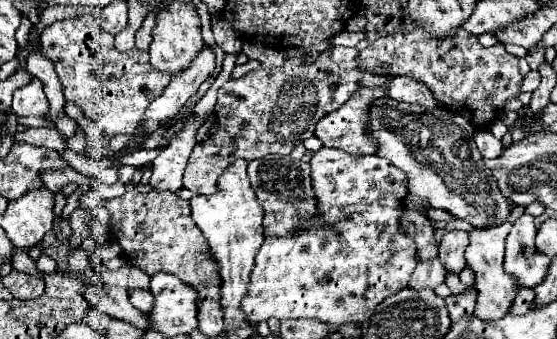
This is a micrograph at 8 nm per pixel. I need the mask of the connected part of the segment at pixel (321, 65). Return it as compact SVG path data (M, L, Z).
M332 47L322 53L312 51L304 57L286 59L282 67L264 67L224 83L218 89L218 103L214 109L216 133L206 141L196 143L184 171L184 189L212 195L218 191L218 177L234 157L252 161L268 153L288 155L298 143L314 135L314 127L324 115L342 107L362 87L384 87L386 95L392 99L438 107L436 99L422 83L410 81L408 77L386 77L360 71L356 55L358 49L354 47Z

